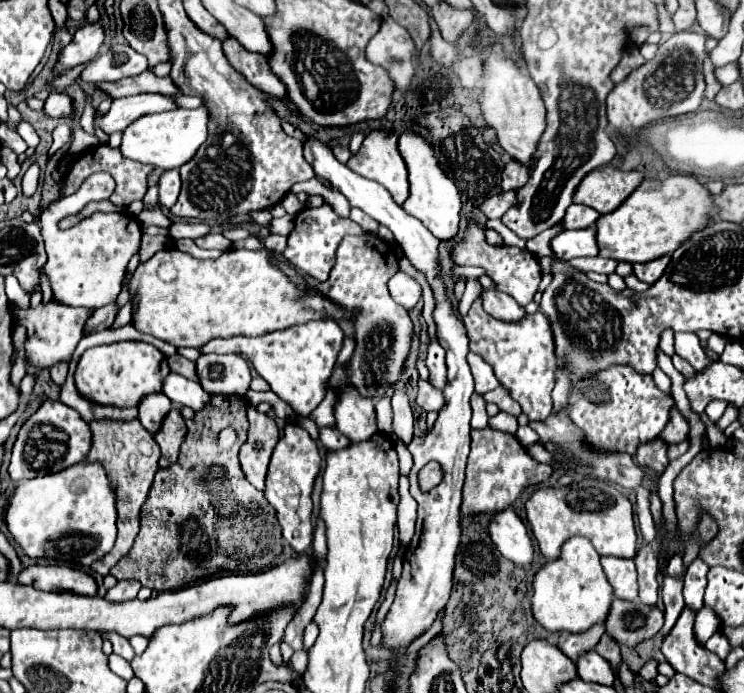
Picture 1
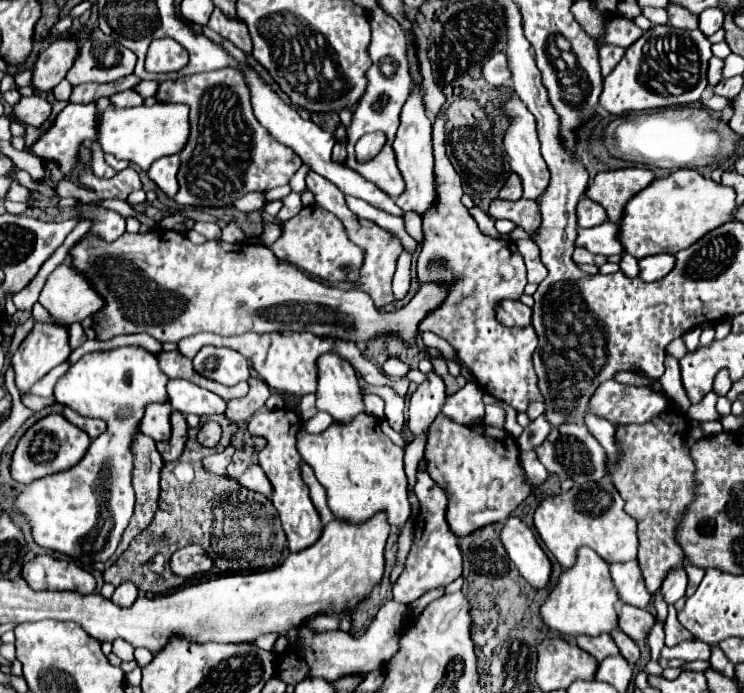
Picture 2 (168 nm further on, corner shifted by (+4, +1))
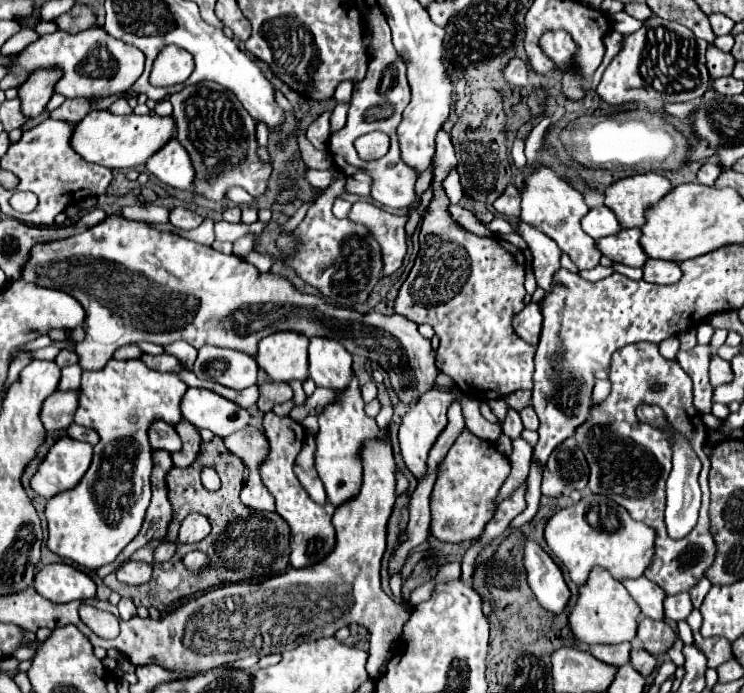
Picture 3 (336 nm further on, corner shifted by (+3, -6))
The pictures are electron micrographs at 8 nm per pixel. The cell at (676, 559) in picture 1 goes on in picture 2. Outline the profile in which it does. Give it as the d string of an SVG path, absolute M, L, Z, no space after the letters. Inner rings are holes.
M683 570L669 572L669 576L665 578L665 582L661 586L663 600L667 604L675 604L679 598L685 596L685 588L687 588L687 574Z

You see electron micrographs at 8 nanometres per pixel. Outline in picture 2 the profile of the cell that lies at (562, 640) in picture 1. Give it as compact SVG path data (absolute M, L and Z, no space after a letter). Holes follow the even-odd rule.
M601 634L601 636L577 636L575 644L579 648L583 648L585 652L589 652L597 662L605 660L607 656L617 656L619 648L615 644L615 640L611 638L611 634Z

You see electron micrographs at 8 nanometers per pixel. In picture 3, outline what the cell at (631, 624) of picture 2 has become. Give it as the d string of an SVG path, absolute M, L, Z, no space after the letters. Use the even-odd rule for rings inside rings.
M640 617L638 637L640 637L640 641L642 641L642 645L648 653L662 655L674 643L676 633L664 621L654 621L654 619L648 619L648 617Z

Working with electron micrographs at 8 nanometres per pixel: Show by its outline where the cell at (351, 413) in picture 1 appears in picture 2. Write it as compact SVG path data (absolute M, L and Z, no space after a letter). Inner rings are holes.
M325 352L317 358L315 362L317 366L317 410L325 410L333 416L333 420L351 420L351 416L357 416L359 412L365 412L363 408L363 398L359 394L359 382L357 382L357 374L353 370L353 366L343 360L339 354L335 352Z

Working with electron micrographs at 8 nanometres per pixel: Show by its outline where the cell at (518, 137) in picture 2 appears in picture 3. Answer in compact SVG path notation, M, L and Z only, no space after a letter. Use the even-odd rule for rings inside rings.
M536 165L530 169L530 173L524 177L522 187L522 219L540 231L546 231L558 247L570 255L570 259L576 263L576 267L582 269L594 269L600 265L600 251L594 247L594 239L586 235L580 227L580 219L588 213L588 207L584 203L582 193L578 193L574 187L570 187L566 181L562 181L550 167Z

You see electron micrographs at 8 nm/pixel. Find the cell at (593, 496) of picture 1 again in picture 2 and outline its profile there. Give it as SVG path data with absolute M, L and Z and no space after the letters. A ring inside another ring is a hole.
M603 478L599 482L575 484L569 492L545 498L535 510L535 528L543 540L543 544L553 552L563 568L571 568L577 550L589 546L595 550L607 564L613 562L629 562L637 558L637 520L633 520L623 510L625 502L611 484L611 478Z

